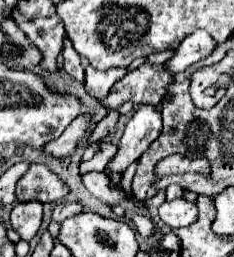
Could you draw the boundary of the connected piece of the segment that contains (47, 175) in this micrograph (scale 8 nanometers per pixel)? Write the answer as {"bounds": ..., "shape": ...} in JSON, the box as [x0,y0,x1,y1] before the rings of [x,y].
{"bounds":[16,163,68,203],"shape":[[[32,163],[28,171],[16,183],[18,201],[38,199],[42,203],[52,203],[52,201],[62,199],[66,193],[68,193],[66,185],[46,165]]]}

